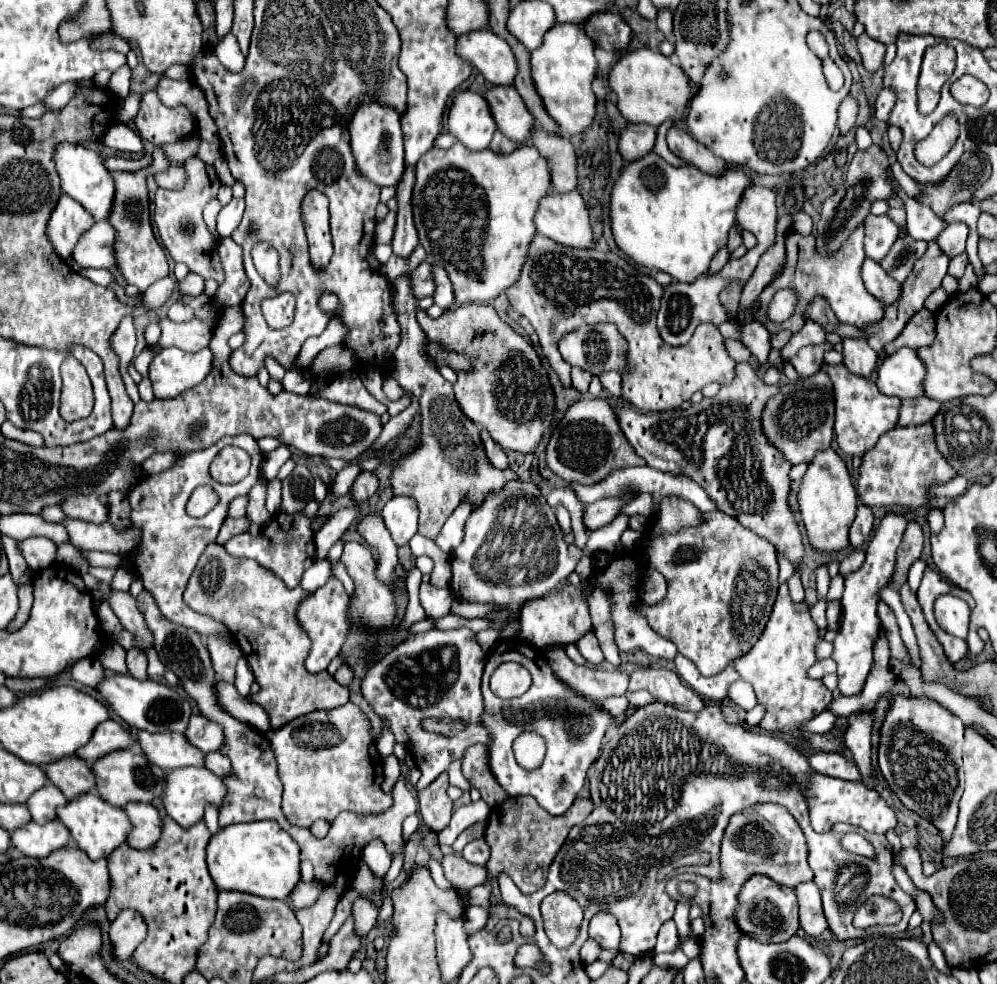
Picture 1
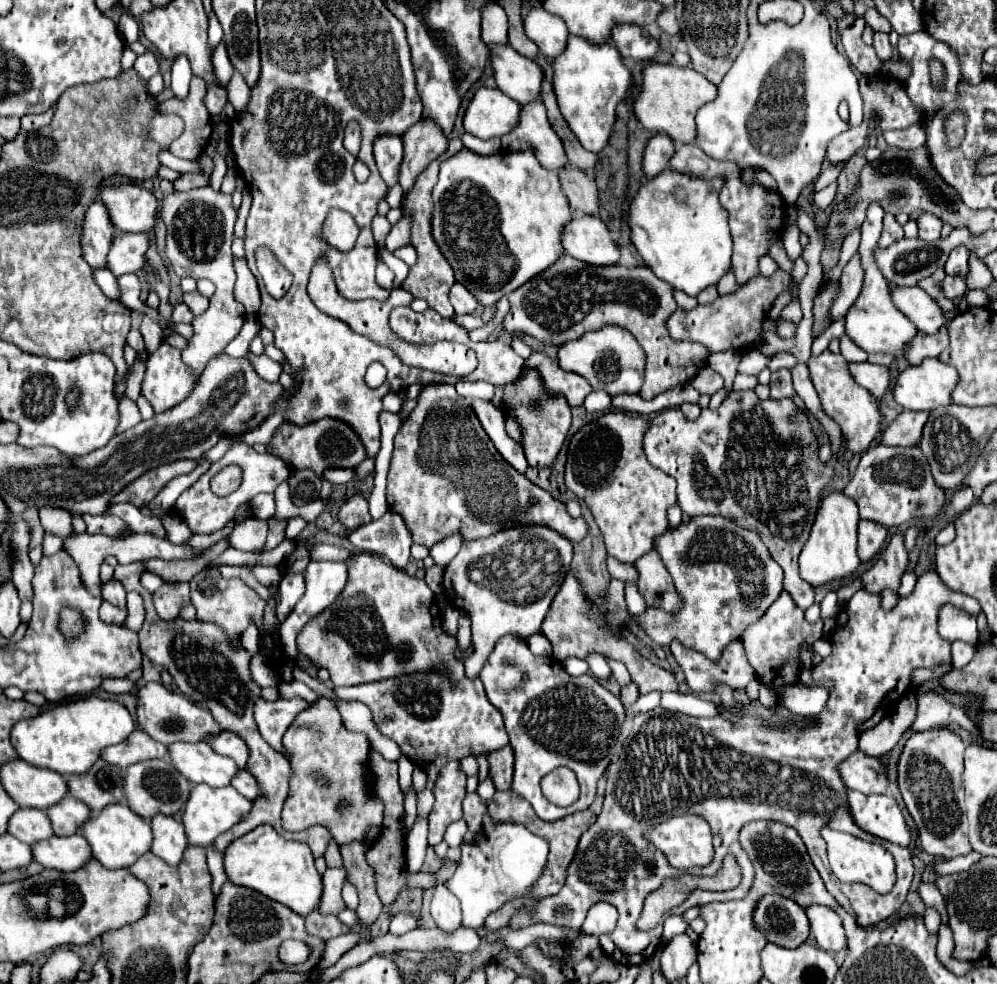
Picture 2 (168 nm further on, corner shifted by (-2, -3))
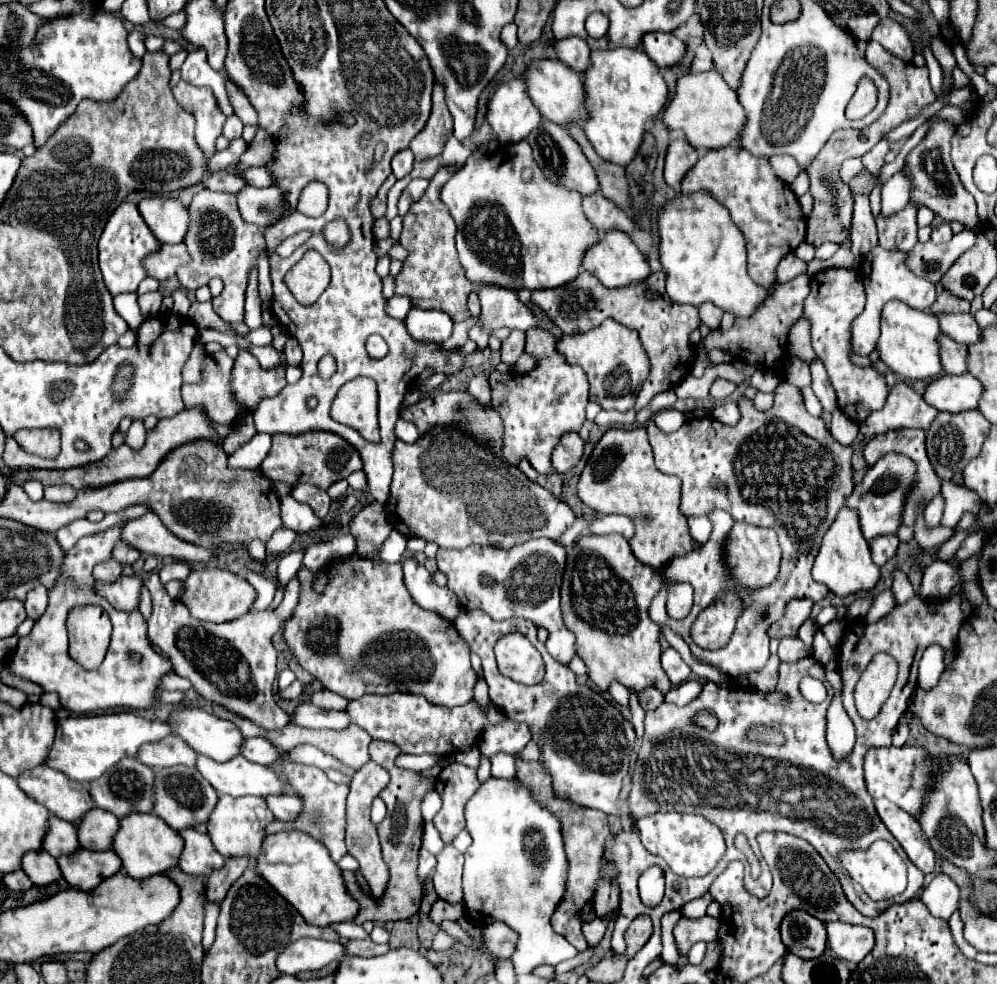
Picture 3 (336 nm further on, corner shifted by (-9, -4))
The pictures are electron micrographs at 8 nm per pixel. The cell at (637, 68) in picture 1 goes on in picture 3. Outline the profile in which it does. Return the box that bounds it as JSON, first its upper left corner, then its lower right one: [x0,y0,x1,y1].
[662,70,746,150]

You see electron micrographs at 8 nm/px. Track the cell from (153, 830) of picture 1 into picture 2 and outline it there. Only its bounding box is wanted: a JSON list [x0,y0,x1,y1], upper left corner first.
[151,815,189,867]

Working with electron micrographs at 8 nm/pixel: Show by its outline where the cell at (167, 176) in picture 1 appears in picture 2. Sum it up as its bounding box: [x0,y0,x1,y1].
[173,173,209,191]

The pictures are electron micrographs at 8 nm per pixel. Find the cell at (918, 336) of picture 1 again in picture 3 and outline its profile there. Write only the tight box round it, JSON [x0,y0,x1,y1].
[938,334,966,374]

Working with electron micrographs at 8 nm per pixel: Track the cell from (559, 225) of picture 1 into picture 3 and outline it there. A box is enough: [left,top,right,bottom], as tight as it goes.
[582,230,650,288]

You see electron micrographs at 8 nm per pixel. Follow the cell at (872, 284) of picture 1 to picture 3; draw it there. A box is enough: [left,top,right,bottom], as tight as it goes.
[936,312,980,344]

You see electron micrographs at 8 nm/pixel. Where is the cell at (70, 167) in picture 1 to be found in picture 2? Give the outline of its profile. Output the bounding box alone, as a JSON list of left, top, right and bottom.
[99,185,159,233]

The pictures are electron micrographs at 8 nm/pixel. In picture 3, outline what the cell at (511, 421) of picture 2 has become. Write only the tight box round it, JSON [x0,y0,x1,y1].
[490,328,590,474]

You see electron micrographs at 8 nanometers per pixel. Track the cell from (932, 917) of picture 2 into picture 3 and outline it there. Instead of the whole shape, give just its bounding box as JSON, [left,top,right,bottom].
[920,874,960,920]

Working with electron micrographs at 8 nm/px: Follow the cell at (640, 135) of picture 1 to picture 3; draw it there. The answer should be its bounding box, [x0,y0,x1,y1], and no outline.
[664,140,698,190]

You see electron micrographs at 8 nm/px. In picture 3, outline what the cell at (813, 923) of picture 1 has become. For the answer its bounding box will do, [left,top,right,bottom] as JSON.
[826,922,874,964]

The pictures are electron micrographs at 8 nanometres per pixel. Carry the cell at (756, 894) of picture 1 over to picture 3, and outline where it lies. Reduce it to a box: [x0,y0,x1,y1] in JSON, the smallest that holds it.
[780,910,826,958]

